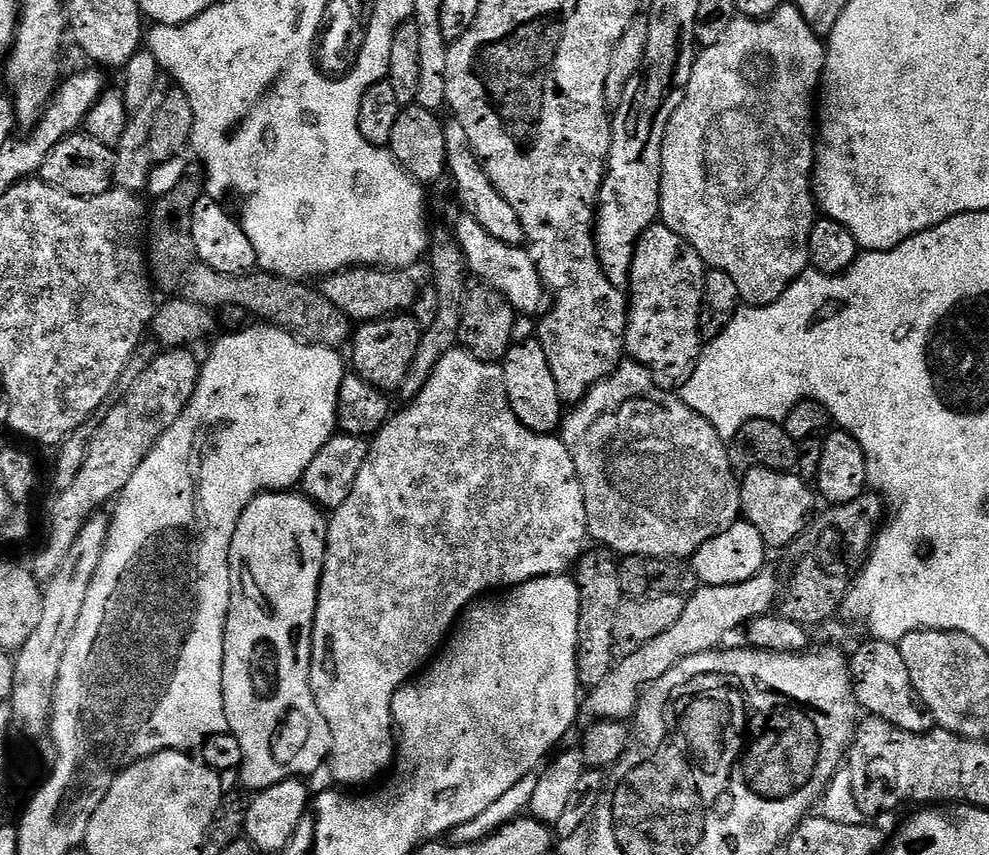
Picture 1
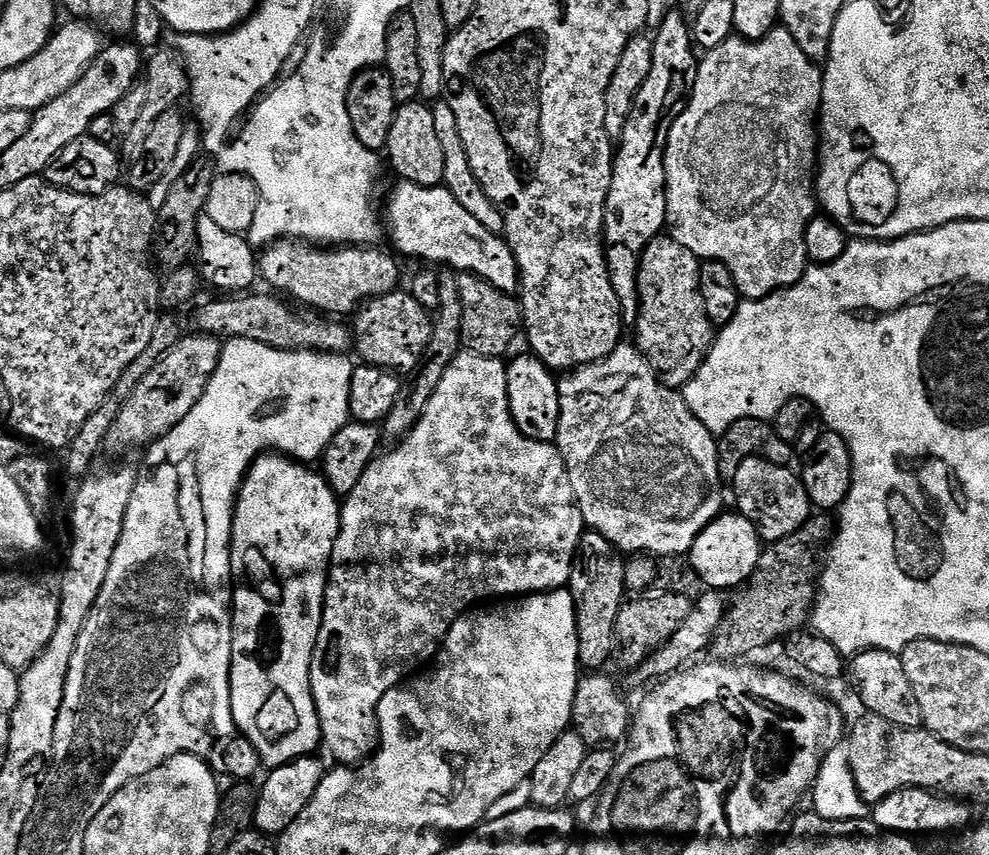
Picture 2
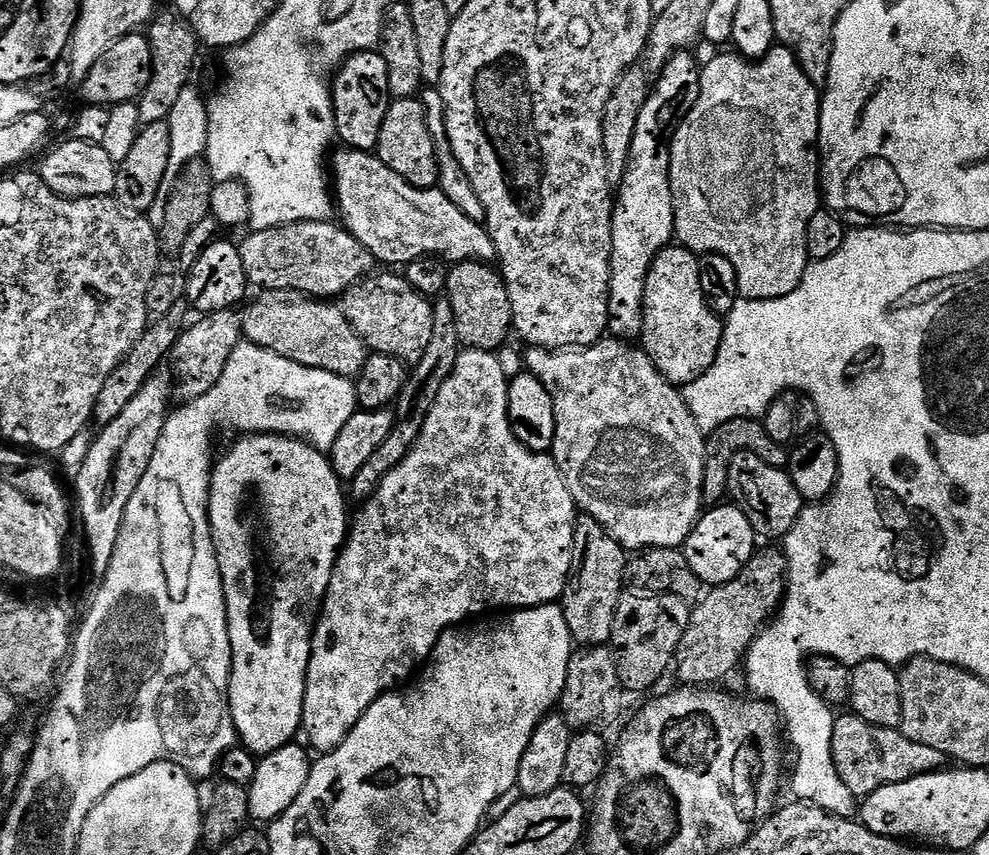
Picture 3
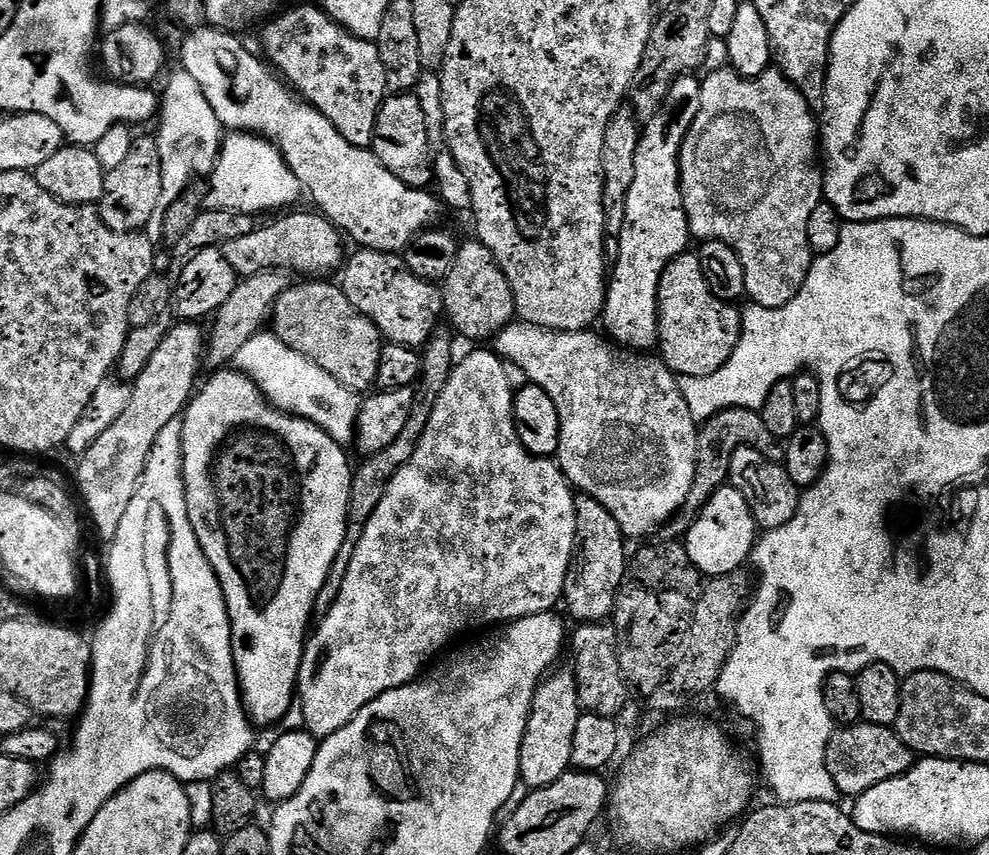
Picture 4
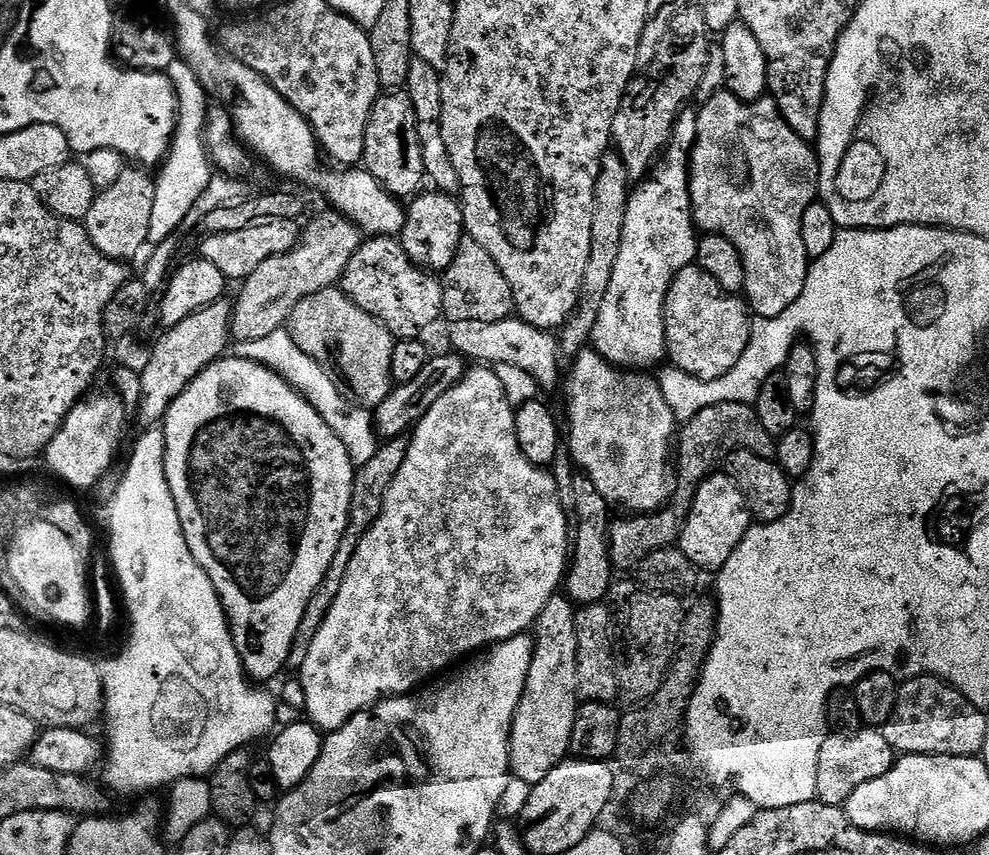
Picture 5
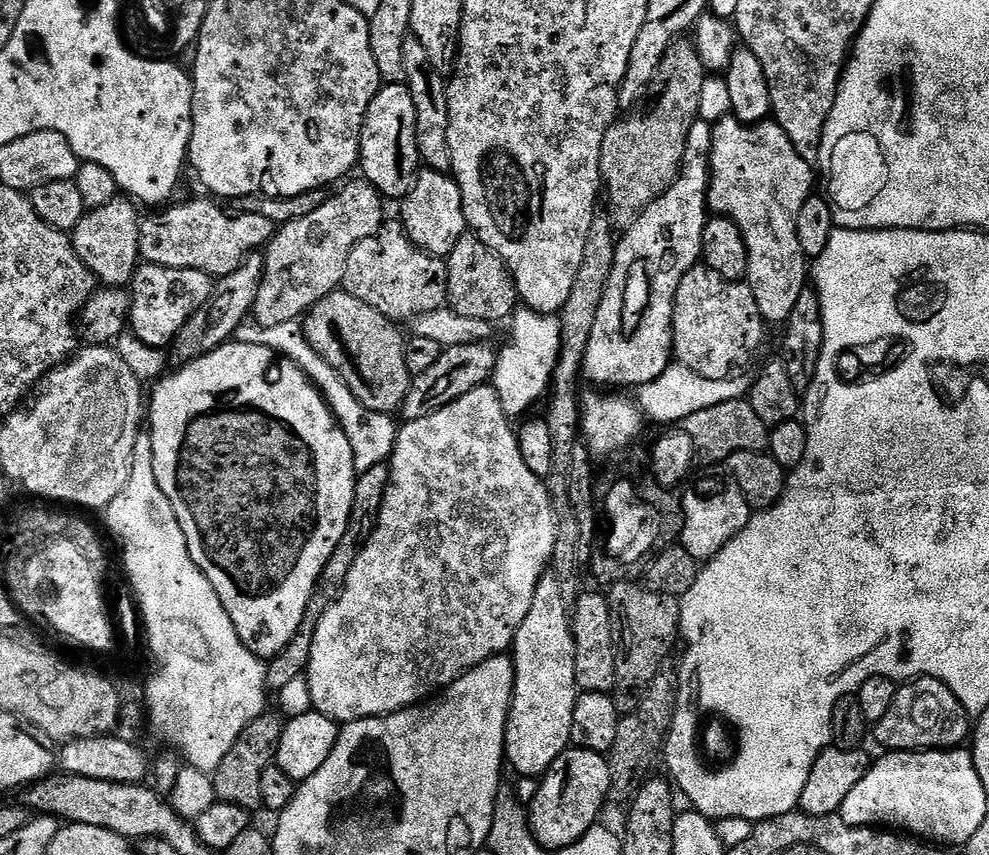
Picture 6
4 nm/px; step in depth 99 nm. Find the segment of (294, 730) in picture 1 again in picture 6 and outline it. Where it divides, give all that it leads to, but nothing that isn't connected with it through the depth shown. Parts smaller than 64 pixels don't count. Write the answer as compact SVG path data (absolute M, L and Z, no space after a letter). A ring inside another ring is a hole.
M229 342L175 370L177 372L169 371L155 385L157 388L150 392L150 403L146 408L146 424L152 427L150 435L154 450L154 478L158 478L158 486L162 486L162 494L166 494L178 518L178 526L182 526L190 558L200 567L202 574L206 574L210 586L214 586L214 594L218 594L226 614L230 614L230 622L234 622L238 638L242 638L246 650L267 662L286 650L290 638L298 634L298 626L302 626L310 594L316 592L316 583L320 580L326 562L330 562L330 554L334 554L338 542L342 542L342 534L346 534L358 475L354 450L350 450L350 438L346 438L340 429L340 421L312 379L294 361L266 346Z

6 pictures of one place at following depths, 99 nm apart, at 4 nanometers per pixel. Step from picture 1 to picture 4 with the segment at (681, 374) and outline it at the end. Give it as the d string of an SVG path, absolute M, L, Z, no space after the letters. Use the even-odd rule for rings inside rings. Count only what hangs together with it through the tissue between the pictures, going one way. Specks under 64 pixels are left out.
M685 254L674 258L670 262L670 266L666 266L658 286L656 311L660 313L658 355L666 367L676 373L677 377L702 378L722 370L722 366L726 366L730 354L734 354L740 341L741 309L735 303L719 300L712 293L706 282L706 274L702 274L699 255Z

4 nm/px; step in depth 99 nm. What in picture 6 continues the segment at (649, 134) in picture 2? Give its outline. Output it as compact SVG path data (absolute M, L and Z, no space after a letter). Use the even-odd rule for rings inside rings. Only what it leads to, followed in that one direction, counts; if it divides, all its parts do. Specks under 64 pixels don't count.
M697 118L694 126L690 126L690 134L686 138L684 161L680 163L678 178L657 200L650 202L644 213L619 237L614 270L610 274L602 306L598 306L598 318L594 322L594 330L590 334L586 358L582 365L583 375L587 378L589 376L596 383L593 385L609 384L612 387L609 389L612 390L628 390L624 388L631 384L649 384L666 371L673 359L674 298L684 275L701 259L702 234L710 219L708 177L712 175L712 171L708 159L711 153L712 124L704 121L704 118Z

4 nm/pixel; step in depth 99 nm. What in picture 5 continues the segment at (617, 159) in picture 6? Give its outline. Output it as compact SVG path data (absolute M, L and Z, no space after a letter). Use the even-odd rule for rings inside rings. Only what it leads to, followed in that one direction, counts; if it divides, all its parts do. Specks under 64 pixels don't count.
M703 7L683 8L674 14L670 26L666 26L666 35L662 42L658 42L654 58L646 65L645 72L648 73L637 75L628 85L628 93L614 114L611 143L626 166L629 181L645 179L663 157L677 116L691 101L688 99L699 90L708 72L708 39L710 33Z

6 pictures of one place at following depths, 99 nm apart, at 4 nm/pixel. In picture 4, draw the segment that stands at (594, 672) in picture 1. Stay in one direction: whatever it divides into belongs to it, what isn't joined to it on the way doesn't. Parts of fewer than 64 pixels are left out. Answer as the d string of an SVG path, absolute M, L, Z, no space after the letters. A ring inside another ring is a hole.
M583 494L577 495L576 537L562 597L563 607L568 607L576 622L599 624L615 612L616 595L625 587L630 572L630 556L624 553L624 543L625 534L618 522L614 522L614 514L610 514L602 502L594 502L594 498Z

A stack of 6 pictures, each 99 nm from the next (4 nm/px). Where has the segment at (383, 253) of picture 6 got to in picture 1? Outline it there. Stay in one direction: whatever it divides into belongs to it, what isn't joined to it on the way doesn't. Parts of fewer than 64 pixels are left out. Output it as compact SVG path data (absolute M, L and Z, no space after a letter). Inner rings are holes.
M411 314L385 316L382 320L361 323L350 341L351 371L376 388L381 388L386 394L395 393L402 386L402 382L406 382L406 374L414 362L414 354L418 354L421 335L420 323Z

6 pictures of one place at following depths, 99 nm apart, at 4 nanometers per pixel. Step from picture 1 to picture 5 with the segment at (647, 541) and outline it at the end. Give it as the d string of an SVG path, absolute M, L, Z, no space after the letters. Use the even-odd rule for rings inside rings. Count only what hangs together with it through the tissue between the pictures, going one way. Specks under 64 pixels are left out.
M509 318L498 322L458 322L451 321L452 329L448 332L451 347L461 356L484 366L509 363L519 370L532 375L541 389L552 388L560 376L562 353L551 331L530 326L525 320ZM595 350L581 352L571 364L566 445L572 462L594 482L598 494L602 494L609 505L629 508L627 511L632 514L659 511L673 494L674 441L678 436L678 421L660 389L659 379L644 370L618 368Z

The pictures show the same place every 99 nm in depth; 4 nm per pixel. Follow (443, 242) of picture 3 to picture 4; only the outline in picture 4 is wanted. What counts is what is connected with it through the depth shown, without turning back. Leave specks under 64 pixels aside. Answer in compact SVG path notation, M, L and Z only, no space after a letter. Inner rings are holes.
M197 26L187 35L188 37L180 44L179 67L186 74L191 74L198 82L198 86L202 86L206 102L210 102L214 114L218 114L221 129L232 134L263 136L275 148L280 149L289 170L298 178L301 189L307 195L308 192L312 195L313 202L317 204L313 205L320 215L339 228L349 241L352 239L360 248L400 254L412 243L415 236L435 225L432 223L439 218L442 204L431 191L406 186L406 182L394 178L390 170L380 165L371 150L346 142L346 138L342 138L342 134L334 130L331 122L317 108L313 108L299 95L289 91L259 55L256 57L250 49L244 48L239 35L211 26Z

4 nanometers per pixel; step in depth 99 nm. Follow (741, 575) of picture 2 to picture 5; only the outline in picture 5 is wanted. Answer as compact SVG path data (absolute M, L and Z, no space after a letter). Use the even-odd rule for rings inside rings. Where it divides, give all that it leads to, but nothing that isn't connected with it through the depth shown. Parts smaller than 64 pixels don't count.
M713 474L706 477L697 488L693 508L680 535L678 546L686 554L686 558L694 562L696 568L718 570L727 562L730 554L734 554L738 542L746 538L753 523L754 517L748 510L748 503L738 482L734 482L727 474Z

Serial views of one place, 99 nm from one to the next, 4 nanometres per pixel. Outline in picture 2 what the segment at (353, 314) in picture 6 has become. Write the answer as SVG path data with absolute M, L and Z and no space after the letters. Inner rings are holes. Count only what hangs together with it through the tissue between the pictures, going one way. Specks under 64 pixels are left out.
M232 294L227 298L220 298L224 300L212 300L209 304L204 304L200 309L196 312L196 317L193 318L192 324L197 333L206 335L206 336L214 336L217 338L227 338L228 340L249 340L250 342L262 342L266 346L270 346L271 348L281 348L282 350L290 350L291 352L335 352L337 354L344 354L349 351L350 348L350 332L343 328L341 321L336 318L329 318L324 314L317 314L312 310L297 310L291 303L285 302L279 295L276 294L268 294L272 296L252 296L253 294Z

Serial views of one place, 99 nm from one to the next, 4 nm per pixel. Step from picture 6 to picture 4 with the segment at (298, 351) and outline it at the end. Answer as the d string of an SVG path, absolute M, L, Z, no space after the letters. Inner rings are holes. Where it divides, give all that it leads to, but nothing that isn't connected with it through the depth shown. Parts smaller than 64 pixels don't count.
M262 330L257 336L250 338L250 342L246 342L242 350L238 350L234 364L254 381L265 400L278 411L287 412L289 416L300 416L303 420L317 424L341 446L351 445L355 441L361 397L330 378L330 374L314 366L314 362L302 358L302 354L290 350L290 346L273 336L271 331Z

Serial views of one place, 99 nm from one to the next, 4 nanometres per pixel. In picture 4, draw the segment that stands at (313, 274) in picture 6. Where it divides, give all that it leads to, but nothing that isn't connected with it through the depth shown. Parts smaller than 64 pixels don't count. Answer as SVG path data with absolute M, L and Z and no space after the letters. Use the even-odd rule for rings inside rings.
M263 272L262 274L254 274L253 276L245 276L237 283L234 294L230 294L228 301L219 308L216 315L211 317L210 325L206 332L206 364L212 370L224 370L235 361L238 350L242 350L242 346L246 346L246 342L250 342L250 338L254 338L269 323L272 309L276 307L278 298L282 293L290 287L290 280L283 272Z

